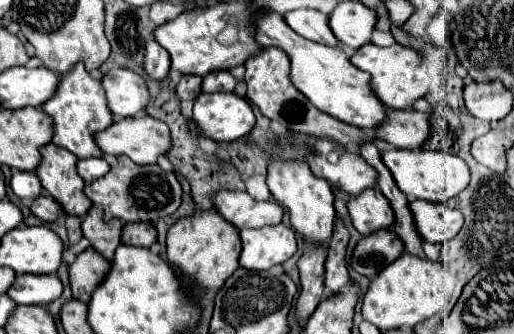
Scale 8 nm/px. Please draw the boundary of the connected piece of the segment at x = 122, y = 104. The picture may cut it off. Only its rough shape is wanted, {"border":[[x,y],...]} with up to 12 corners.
{"border":[[111,69],[101,79],[115,119],[149,103],[143,77]]}

